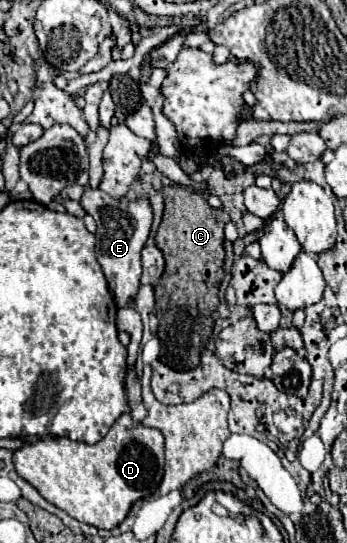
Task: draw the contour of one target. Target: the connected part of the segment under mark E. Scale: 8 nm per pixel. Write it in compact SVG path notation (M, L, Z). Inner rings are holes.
M86 186L86 192L80 198L82 208L96 220L98 230L96 230L96 258L102 266L102 272L106 276L108 288L112 290L116 298L118 308L126 308L138 294L140 288L140 252L144 248L144 242L150 232L152 224L152 208L146 198L138 202L122 202L122 200L112 200L108 194L102 190L94 190Z

